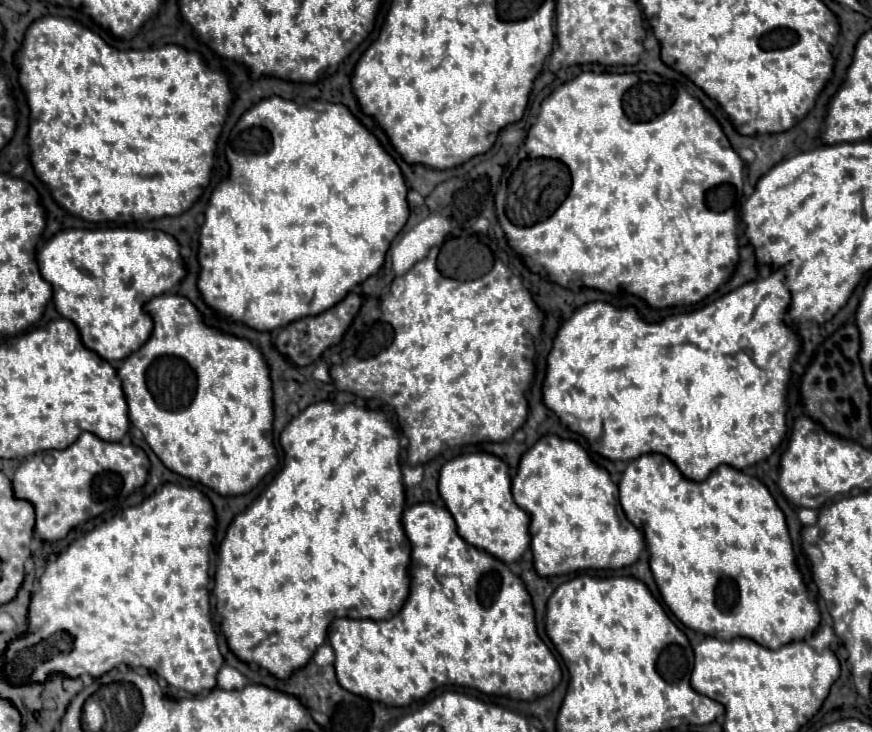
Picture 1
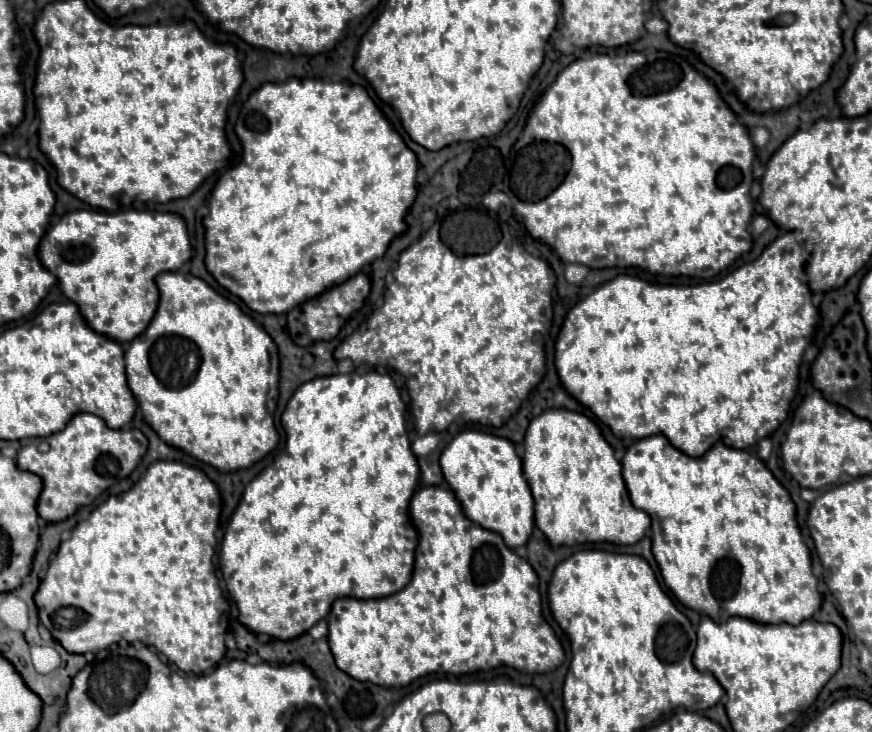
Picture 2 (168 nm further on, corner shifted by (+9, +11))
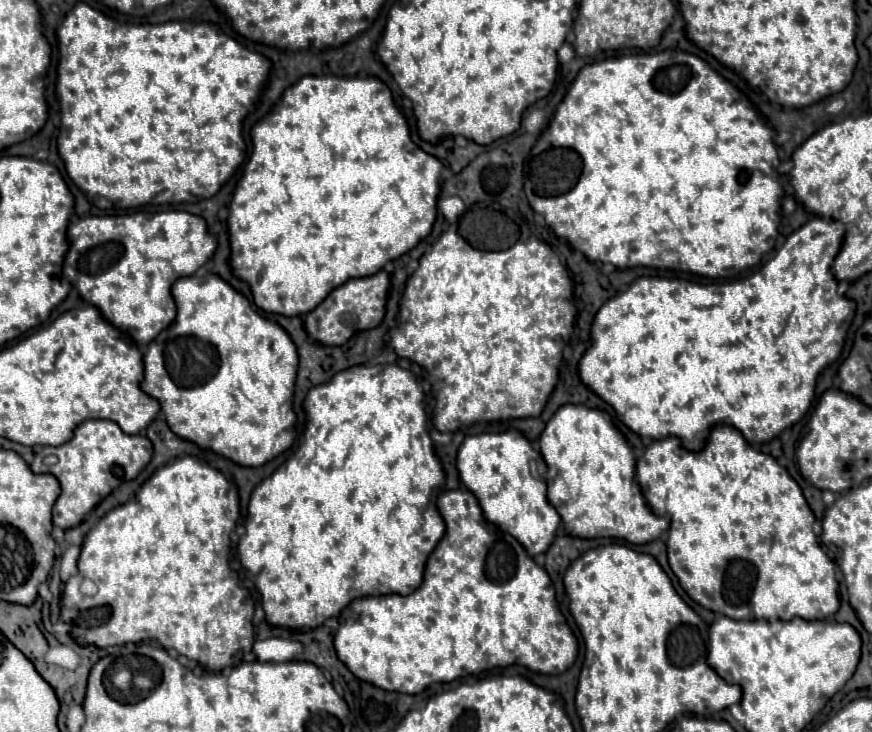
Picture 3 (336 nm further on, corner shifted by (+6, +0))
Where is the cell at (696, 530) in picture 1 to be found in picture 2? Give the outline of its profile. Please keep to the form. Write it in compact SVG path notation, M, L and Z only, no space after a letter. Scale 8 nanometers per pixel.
M654 434L654 436L634 442L626 450L624 460L622 460L622 476L626 480L626 488L630 492L632 504L636 508L644 510L646 514L650 514L650 518L652 518L652 554L660 566L666 586L676 594L676 598L684 606L704 612L704 614L712 616L716 622L724 622L724 620L728 620L728 616L748 616L750 620L760 620L762 624L780 624L780 622L800 624L800 620L808 620L810 616L814 616L816 610L820 610L822 596L818 592L818 578L812 572L812 556L802 538L800 526L796 522L796 506L790 498L790 492L776 480L776 476L766 468L766 464L756 454L750 454L748 450L730 448L724 442L716 442L706 454L692 458L692 456L680 452L678 448L674 448L666 436Z

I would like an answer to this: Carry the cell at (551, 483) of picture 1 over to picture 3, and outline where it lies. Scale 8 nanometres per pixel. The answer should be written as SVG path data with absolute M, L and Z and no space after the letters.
M563 405L547 423L539 437L539 451L547 465L547 497L549 503L561 517L565 535L579 539L593 537L613 537L627 541L631 545L643 545L661 537L669 523L665 517L657 517L645 503L641 487L635 479L635 459L625 437L617 431L615 423L607 413L597 409L587 409L583 405Z

